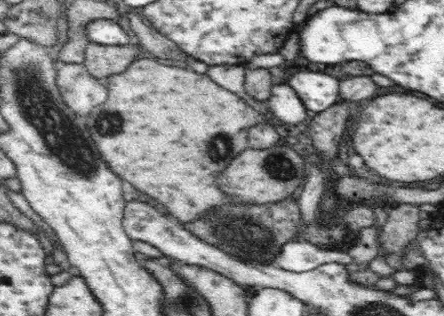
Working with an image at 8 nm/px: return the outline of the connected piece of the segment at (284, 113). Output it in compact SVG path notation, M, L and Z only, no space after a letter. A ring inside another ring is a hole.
M274 84L269 98L264 103L282 124L298 126L307 118L307 107L288 84Z

